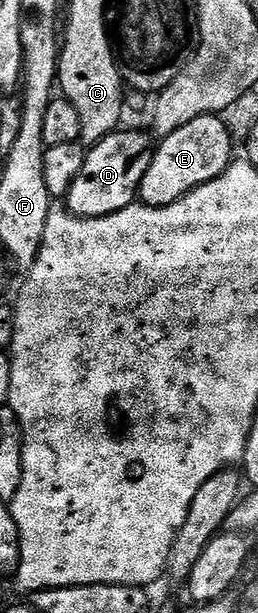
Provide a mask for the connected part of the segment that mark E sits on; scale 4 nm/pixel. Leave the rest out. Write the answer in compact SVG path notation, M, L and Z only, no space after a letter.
M218 114L192 118L188 126L180 126L180 130L161 137L159 144L162 145L153 149L150 165L137 194L137 199L149 208L168 206L184 198L192 190L204 186L204 182L212 182L212 178L224 174L224 170L236 156L228 126Z

